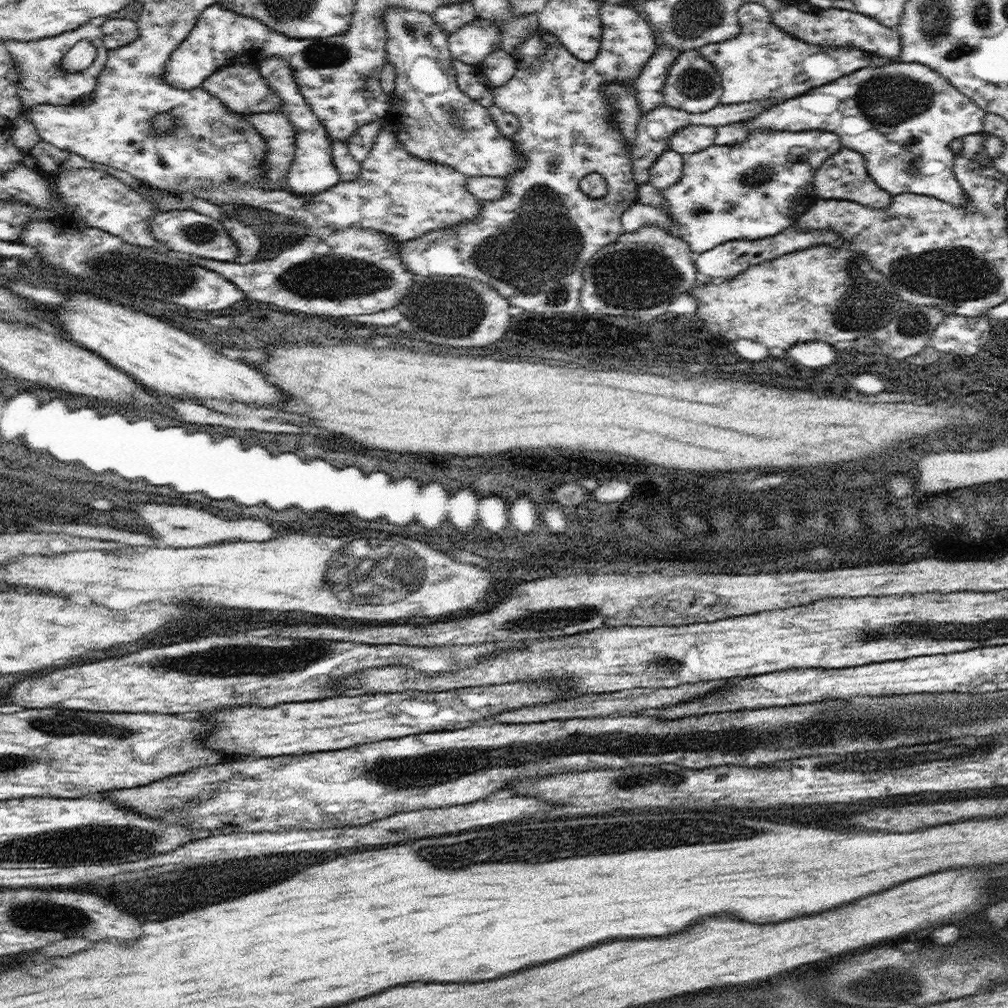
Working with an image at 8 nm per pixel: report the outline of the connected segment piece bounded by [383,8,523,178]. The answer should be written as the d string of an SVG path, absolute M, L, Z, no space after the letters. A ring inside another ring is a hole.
M390 8L383 14L388 35L387 62L395 68L392 80L395 89L390 93L391 108L387 119L392 123L404 148L422 160L451 166L467 177L493 176L510 178L520 167L523 158L517 154L512 138L506 138L496 126L488 109L464 94L457 85L453 58L448 46L449 34L444 32L430 13L418 10Z

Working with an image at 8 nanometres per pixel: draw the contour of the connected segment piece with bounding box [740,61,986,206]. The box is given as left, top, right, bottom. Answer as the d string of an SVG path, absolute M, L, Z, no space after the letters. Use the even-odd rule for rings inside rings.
M895 62L885 64L884 66L868 66L855 70L852 74L838 78L834 82L822 86L816 86L807 90L800 96L780 101L770 107L766 111L758 114L754 118L749 118L745 122L740 122L746 125L749 130L763 128L770 130L789 130L789 131L805 131L805 130L827 130L828 132L837 134L842 140L842 146L851 148L856 152L862 154L866 161L866 168L868 174L878 183L884 190L887 190L891 195L902 193L925 194L928 196L936 197L938 200L943 200L952 206L961 206L965 204L969 198L958 182L956 175L953 171L955 152L950 148L950 143L957 138L960 139L967 134L982 133L983 122L985 121L985 111L982 111L977 104L968 98L962 91L959 91L955 86L947 81L939 72L932 70L929 66L923 65L919 62Z

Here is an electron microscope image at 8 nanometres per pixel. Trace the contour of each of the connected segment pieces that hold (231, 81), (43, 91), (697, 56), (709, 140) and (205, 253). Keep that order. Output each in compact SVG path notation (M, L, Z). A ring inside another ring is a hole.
M255 64L226 66L206 78L202 83L202 88L217 96L226 108L238 114L280 111L284 107L281 98L275 95L275 90L262 78Z
M88 21L83 26L79 26L73 31L64 31L54 37L42 38L36 41L22 42L18 40L8 40L5 46L10 52L15 65L21 72L18 94L26 108L34 107L36 104L64 104L65 106L79 104L86 94L90 94L95 89L98 74L102 72L107 61L108 49L104 45L103 30L101 26L91 24ZM85 39L96 47L97 55L94 62L82 72L65 72L59 66L60 59L76 45Z
M688 49L681 51L669 70L663 88L663 104L690 113L706 113L720 105L722 93L721 76L716 67L702 56L699 49Z
M689 124L678 130L671 138L670 148L678 154L700 152L715 144L717 127Z
M161 210L153 216L150 230L155 239L164 244L166 251L176 251L178 255L218 261L239 259L237 242L226 232L223 221L214 220L193 210Z

